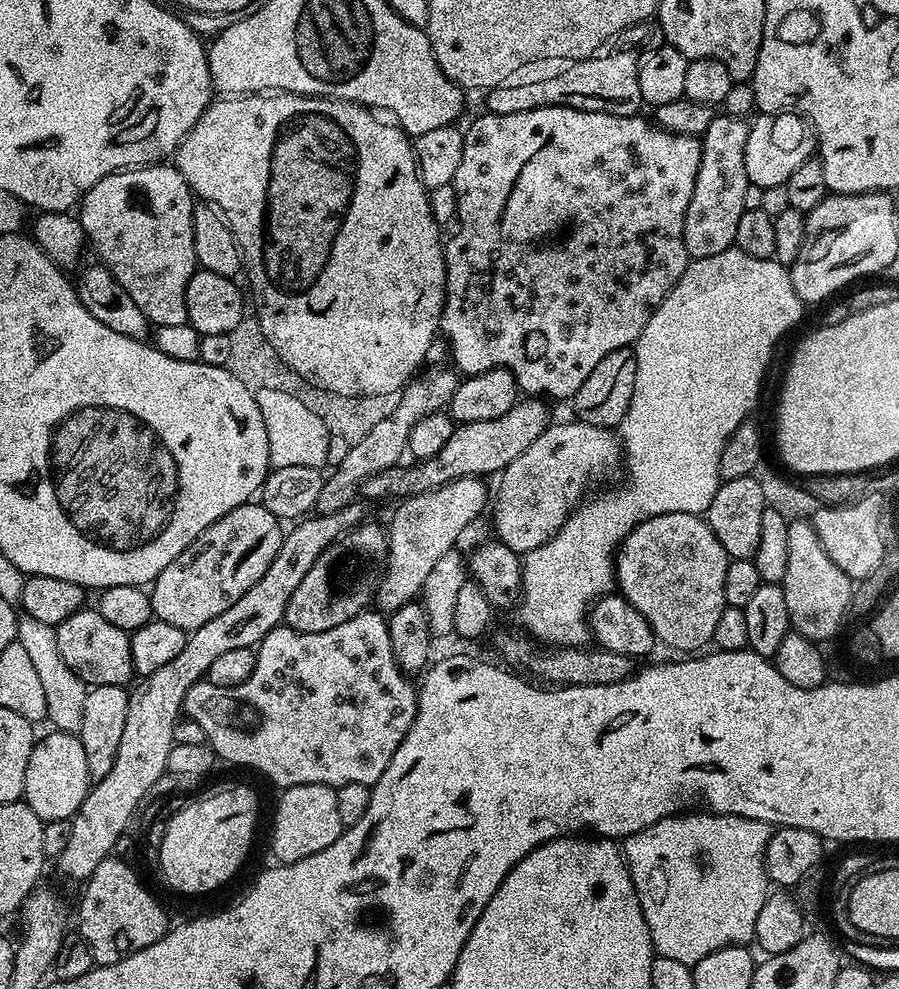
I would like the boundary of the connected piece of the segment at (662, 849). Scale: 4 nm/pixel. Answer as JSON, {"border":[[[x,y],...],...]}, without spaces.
{"border":[[[700,810],[695,814],[666,816],[663,820],[651,824],[646,830],[636,832],[623,841],[624,858],[628,862],[628,869],[640,899],[642,914],[646,918],[646,926],[650,930],[652,947],[656,956],[674,958],[674,962],[682,962],[691,966],[697,964],[702,958],[706,958],[706,954],[714,954],[714,950],[729,948],[731,944],[744,946],[755,937],[758,914],[762,914],[762,906],[766,902],[770,891],[768,871],[764,869],[764,851],[768,845],[768,840],[772,837],[772,833],[773,829],[769,824],[761,820],[751,820],[745,816],[718,816]]]}

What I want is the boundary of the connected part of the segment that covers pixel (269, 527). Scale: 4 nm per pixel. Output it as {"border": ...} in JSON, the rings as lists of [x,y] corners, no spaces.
{"border":[[[256,502],[243,504],[227,512],[222,519],[211,524],[202,534],[198,534],[198,538],[188,547],[187,552],[178,554],[178,558],[174,558],[174,562],[170,562],[166,570],[156,575],[150,585],[153,617],[191,633],[218,614],[222,614],[222,610],[230,610],[230,606],[234,606],[234,602],[238,602],[238,598],[242,598],[246,590],[250,590],[250,586],[254,586],[254,582],[258,582],[262,574],[266,574],[286,535],[285,529],[280,528],[283,528],[281,521],[277,520],[274,514],[270,514],[270,510]]]}

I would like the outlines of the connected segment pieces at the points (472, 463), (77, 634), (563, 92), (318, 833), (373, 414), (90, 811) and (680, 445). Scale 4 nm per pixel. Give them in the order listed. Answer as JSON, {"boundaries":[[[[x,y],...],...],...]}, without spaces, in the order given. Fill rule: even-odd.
{"boundaries":[[[[520,398],[516,405],[502,418],[490,418],[486,422],[470,422],[469,424],[457,423],[452,429],[446,446],[436,456],[428,460],[412,462],[409,468],[395,466],[372,474],[359,483],[358,492],[364,495],[365,501],[384,500],[387,496],[407,498],[432,492],[449,484],[451,480],[461,480],[464,476],[488,478],[491,472],[503,473],[504,469],[546,430],[550,423],[548,408],[543,399]],[[368,499],[368,500],[367,500]]],[[[85,606],[70,614],[70,618],[55,625],[55,629],[62,660],[85,684],[96,687],[129,683],[130,676],[134,674],[129,633],[118,630],[118,626],[110,626],[95,607]]],[[[612,52],[609,56],[597,54],[569,63],[568,68],[541,80],[528,80],[525,84],[505,82],[496,88],[487,89],[488,112],[494,114],[518,114],[526,110],[538,110],[546,106],[562,106],[587,112],[605,112],[619,116],[635,116],[641,111],[642,101],[638,90],[637,53]]],[[[362,782],[341,784],[334,789],[329,784],[295,784],[292,788],[283,789],[276,804],[276,813],[272,816],[272,852],[282,864],[293,864],[302,858],[310,858],[310,854],[318,854],[318,850],[326,850],[340,837],[349,824],[356,824],[362,814],[366,814],[366,806],[370,806],[371,787]]],[[[245,303],[243,308],[243,320],[229,333],[230,347],[228,362],[225,364],[228,372],[234,374],[244,386],[252,391],[258,389],[274,389],[284,394],[293,395],[309,407],[326,426],[330,436],[345,436],[350,443],[355,443],[364,438],[370,429],[377,423],[391,417],[397,408],[397,401],[389,396],[352,396],[335,394],[334,391],[312,390],[308,388],[298,376],[294,376],[290,370],[282,366],[280,360],[274,360],[278,354],[272,352],[272,348],[264,342],[260,334],[260,325],[255,318],[255,305]]],[[[154,673],[146,677],[146,686],[148,694],[131,695],[126,726],[122,729],[122,742],[118,742],[118,758],[114,758],[110,774],[89,787],[88,797],[71,819],[66,850],[55,857],[54,864],[60,867],[61,874],[68,880],[86,882],[92,877],[94,870],[98,870],[98,862],[113,855],[112,847],[127,830],[136,807],[138,812],[145,803],[144,795],[155,784],[159,785],[168,772],[170,750],[176,743],[174,726],[181,719],[186,692],[172,692],[172,684],[168,684],[168,680],[156,680]]],[[[738,247],[727,248],[722,254],[714,254],[714,258],[702,258],[692,260],[688,268],[678,278],[678,282],[670,290],[670,294],[661,304],[652,311],[650,322],[642,330],[634,345],[636,361],[638,362],[638,374],[634,378],[634,398],[630,398],[630,406],[618,426],[619,435],[622,437],[622,448],[626,453],[626,468],[628,464],[628,484],[624,484],[612,492],[604,492],[591,500],[585,499],[577,507],[576,511],[568,517],[558,532],[555,532],[542,546],[523,553],[522,556],[522,582],[523,589],[520,594],[518,611],[523,631],[531,634],[537,641],[548,646],[559,646],[561,648],[579,648],[587,645],[590,640],[590,627],[588,625],[588,614],[593,604],[602,596],[607,596],[614,588],[614,557],[619,546],[627,536],[637,528],[643,520],[654,518],[661,512],[678,514],[704,514],[707,513],[710,502],[714,502],[714,494],[721,486],[720,459],[726,442],[734,434],[734,430],[749,419],[752,407],[760,396],[760,387],[764,384],[764,375],[768,372],[768,363],[776,352],[776,343],[799,322],[804,316],[806,305],[798,298],[794,290],[792,273],[785,265],[779,264],[775,258],[754,258],[746,254]]]]}

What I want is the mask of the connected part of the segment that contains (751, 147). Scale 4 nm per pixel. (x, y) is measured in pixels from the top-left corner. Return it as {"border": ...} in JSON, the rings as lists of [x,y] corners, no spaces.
{"border":[[[773,112],[757,117],[751,121],[746,138],[746,174],[749,185],[757,184],[757,189],[763,190],[784,185],[802,162],[813,159],[818,141],[808,121],[797,113]]]}

